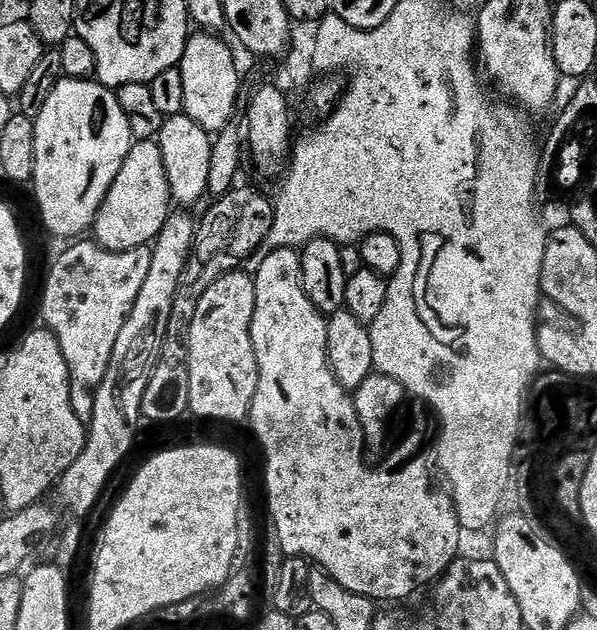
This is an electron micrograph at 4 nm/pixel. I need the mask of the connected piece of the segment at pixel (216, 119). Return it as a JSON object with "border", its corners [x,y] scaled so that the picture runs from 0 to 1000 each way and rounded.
{"border":[[[330,49],[318,57],[313,75],[307,81],[307,94],[300,105],[300,119],[307,125],[307,163],[310,165],[308,184],[320,187],[333,202],[340,202],[353,214],[362,214],[392,190],[397,178],[397,156],[405,152],[404,116],[397,111],[397,97],[384,79],[377,65],[369,65],[369,57],[350,49]]]}

